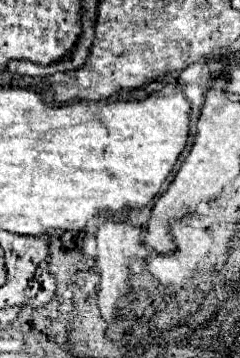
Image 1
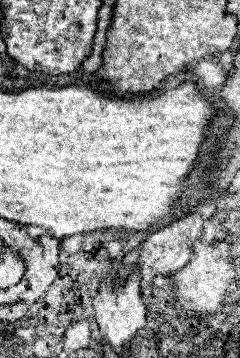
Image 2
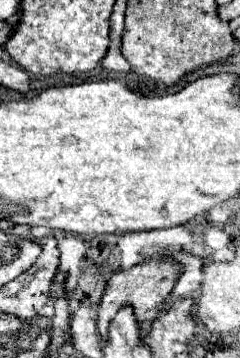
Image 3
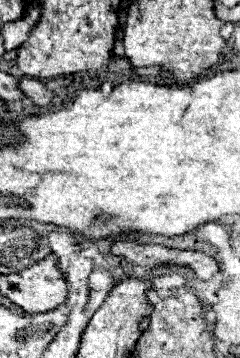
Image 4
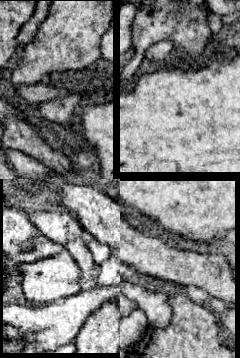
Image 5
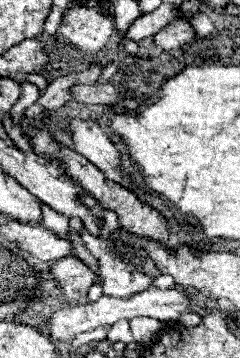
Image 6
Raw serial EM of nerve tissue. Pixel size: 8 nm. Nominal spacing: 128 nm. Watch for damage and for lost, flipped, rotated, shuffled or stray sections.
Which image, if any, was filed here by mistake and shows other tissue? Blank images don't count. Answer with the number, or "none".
none

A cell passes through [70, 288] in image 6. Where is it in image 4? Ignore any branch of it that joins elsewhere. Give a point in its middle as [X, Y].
[39, 289]

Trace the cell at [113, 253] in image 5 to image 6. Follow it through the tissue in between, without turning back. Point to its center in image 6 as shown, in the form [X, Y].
[112, 224]

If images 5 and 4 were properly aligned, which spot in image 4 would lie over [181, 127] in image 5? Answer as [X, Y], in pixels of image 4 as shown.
[182, 134]

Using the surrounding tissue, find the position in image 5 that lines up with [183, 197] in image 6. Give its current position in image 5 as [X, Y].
[177, 198]

